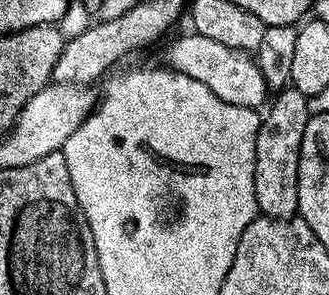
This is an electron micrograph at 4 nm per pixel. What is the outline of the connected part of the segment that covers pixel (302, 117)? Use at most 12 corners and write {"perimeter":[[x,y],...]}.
{"perimeter":[[294,85],[270,100],[257,133],[259,211],[299,208],[301,137],[313,107]]}

